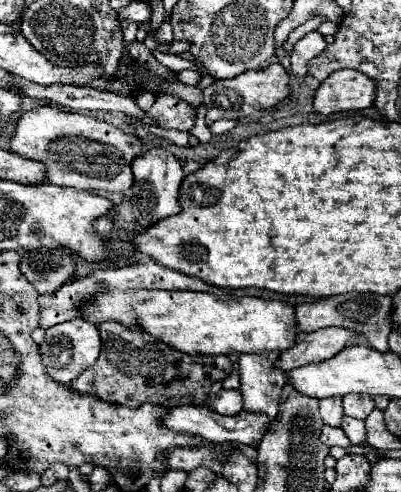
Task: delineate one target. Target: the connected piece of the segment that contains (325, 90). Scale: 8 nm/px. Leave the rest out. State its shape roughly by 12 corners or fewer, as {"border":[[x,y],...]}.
{"border":[[338,70],[314,94],[314,110],[364,110],[374,82],[358,70]]}

